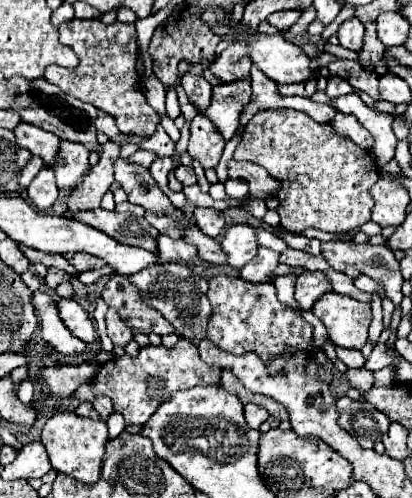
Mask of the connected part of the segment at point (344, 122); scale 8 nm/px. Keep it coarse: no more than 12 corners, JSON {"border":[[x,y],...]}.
{"border":[[336,113],[332,127],[364,151],[372,135],[352,113]]}

